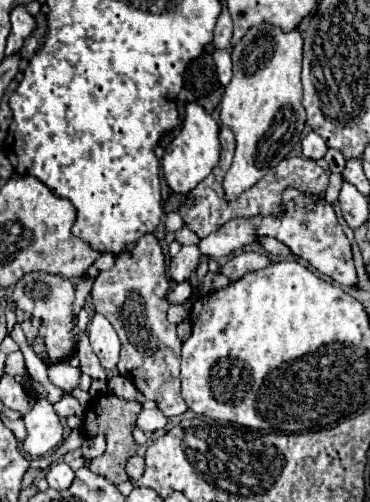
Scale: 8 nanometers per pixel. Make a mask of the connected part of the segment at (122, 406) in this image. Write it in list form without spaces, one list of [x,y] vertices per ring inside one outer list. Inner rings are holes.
[[[103,394],[91,400],[91,404],[87,406],[85,412],[84,431],[88,438],[93,438],[98,434],[103,434],[107,440],[107,448],[101,456],[89,460],[89,470],[107,478],[113,484],[121,484],[127,482],[129,476],[125,472],[125,464],[129,456],[137,454],[137,444],[133,442],[133,430],[135,430],[135,420],[141,412],[141,404],[137,400],[125,400],[125,398],[117,398],[115,394]]]

